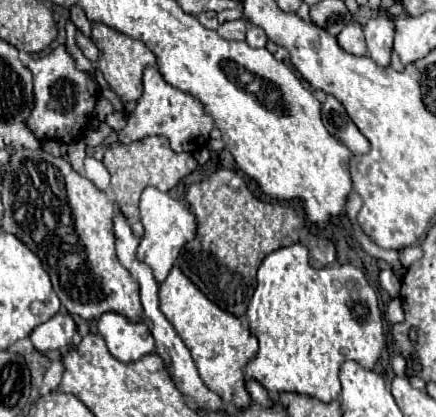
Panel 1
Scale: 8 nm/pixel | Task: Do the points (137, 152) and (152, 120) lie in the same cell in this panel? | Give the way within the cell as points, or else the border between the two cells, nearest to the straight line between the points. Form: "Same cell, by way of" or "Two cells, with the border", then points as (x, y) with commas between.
Two cells, with the border (116, 141), (123, 144), (132, 144), (137, 142), (137, 140), (144, 140), (147, 136), (164, 136), (169, 140), (171, 148), (175, 152), (193, 154)

